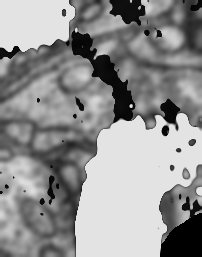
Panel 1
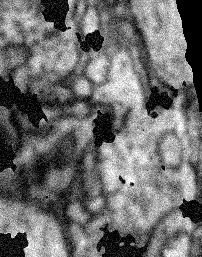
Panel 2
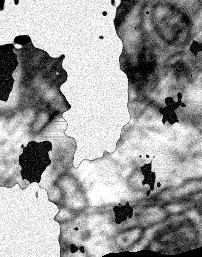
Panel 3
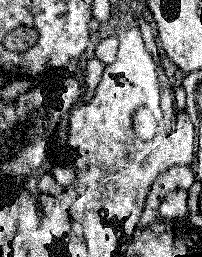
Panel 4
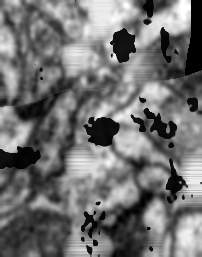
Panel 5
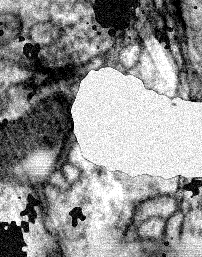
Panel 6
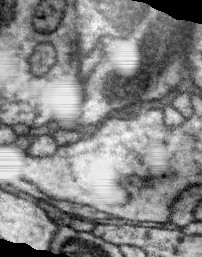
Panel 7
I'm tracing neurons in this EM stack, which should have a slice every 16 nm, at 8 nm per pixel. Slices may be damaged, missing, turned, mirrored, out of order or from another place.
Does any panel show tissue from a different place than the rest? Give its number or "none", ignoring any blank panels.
5

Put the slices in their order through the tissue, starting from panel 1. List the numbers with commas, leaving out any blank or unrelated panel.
1, 2, 4, 7, 6, 3

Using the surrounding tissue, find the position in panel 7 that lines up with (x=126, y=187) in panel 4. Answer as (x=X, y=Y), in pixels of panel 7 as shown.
(x=197, y=160)

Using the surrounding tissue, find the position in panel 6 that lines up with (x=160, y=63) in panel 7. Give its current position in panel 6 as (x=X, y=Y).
(x=23, y=149)

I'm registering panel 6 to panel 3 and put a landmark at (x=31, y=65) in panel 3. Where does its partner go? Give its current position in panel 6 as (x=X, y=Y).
(x=2, y=175)

